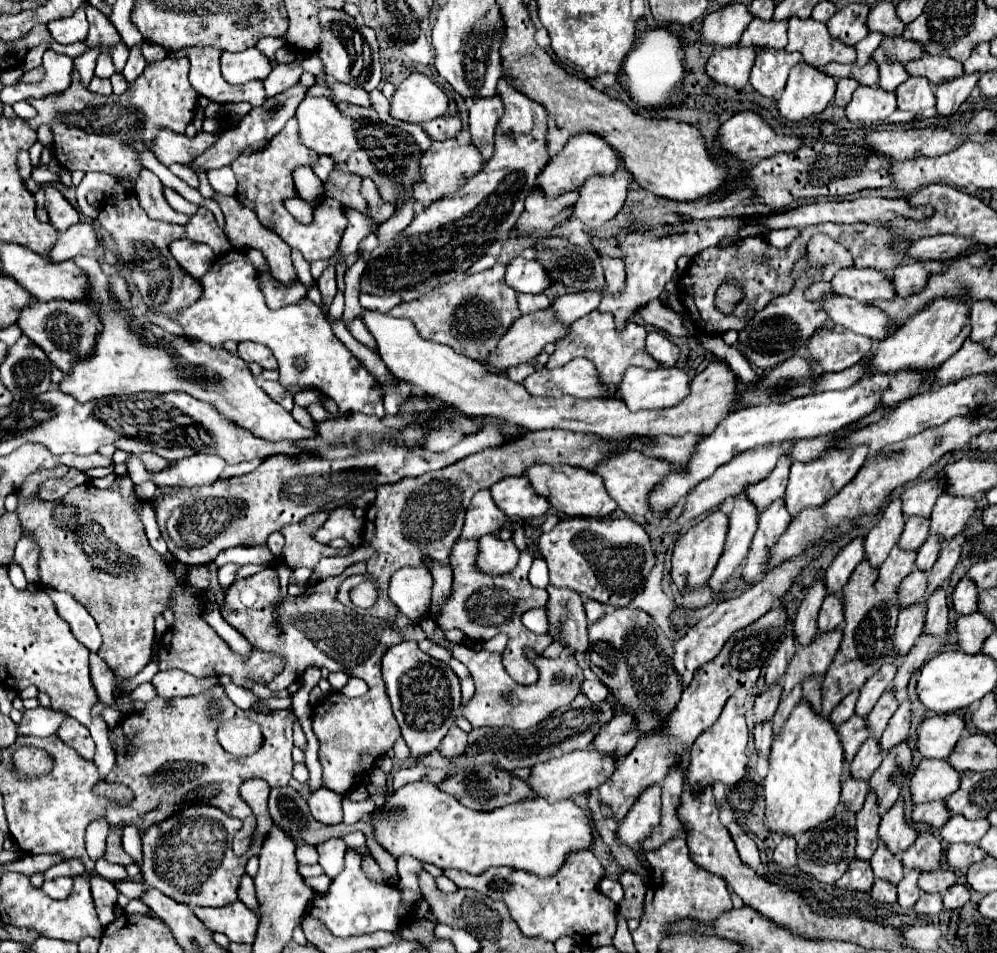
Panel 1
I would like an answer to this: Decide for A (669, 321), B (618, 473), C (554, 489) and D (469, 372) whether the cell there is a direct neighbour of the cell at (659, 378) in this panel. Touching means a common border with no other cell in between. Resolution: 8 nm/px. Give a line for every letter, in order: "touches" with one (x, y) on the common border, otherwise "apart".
A: apart
B: apart
C: apart
D: touches (657, 409)

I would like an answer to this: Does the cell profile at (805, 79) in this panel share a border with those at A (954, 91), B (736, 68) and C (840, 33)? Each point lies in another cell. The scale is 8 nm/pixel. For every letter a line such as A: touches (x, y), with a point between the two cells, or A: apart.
A: apart
B: apart
C: apart

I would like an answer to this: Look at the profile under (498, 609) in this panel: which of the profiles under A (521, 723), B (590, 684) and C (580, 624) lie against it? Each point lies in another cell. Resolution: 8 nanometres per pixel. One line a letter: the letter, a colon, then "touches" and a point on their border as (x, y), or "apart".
A: touches (531, 664)
B: apart
C: touches (548, 597)

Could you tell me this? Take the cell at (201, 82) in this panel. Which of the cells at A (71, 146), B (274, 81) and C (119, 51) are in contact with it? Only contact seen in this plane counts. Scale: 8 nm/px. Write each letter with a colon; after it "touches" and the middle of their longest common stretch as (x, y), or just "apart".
A: touches (188, 72)
B: touches (264, 90)
C: apart

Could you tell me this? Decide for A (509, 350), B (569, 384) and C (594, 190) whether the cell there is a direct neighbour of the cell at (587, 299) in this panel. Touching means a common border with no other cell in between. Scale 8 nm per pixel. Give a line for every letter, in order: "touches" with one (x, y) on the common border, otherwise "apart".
A: touches (557, 317)
B: apart
C: apart

